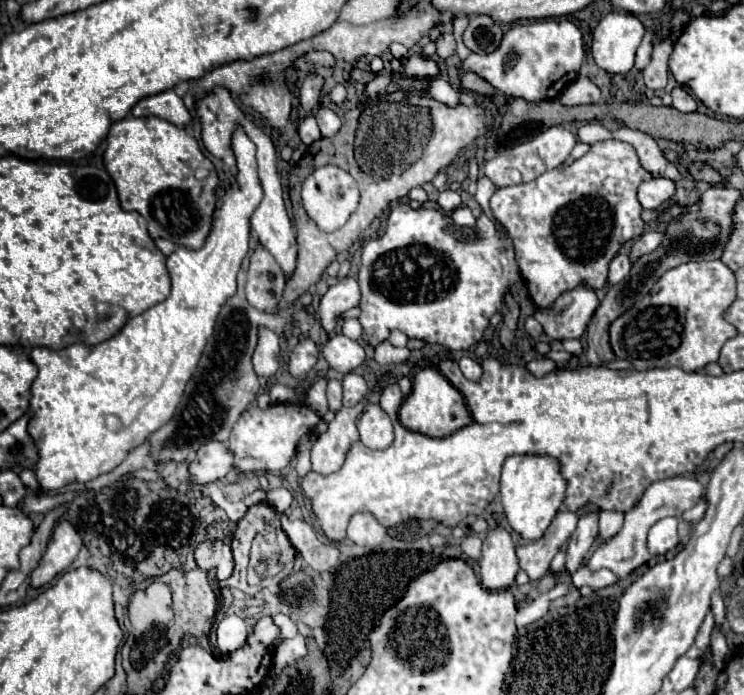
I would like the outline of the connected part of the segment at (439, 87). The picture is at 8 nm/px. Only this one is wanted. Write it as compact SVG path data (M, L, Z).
M433 77L429 79L429 93L433 99L445 103L445 105L459 105L459 97L457 97L457 91L449 85L449 81L441 79L441 77Z

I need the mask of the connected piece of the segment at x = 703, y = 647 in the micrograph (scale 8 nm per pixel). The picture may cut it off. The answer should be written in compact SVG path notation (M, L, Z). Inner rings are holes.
M709 611L707 617L705 617L705 621L703 621L703 625L699 627L699 633L695 637L695 643L687 651L687 657L699 657L699 655L703 655L707 651L707 645L709 645L713 627L715 627L715 617L713 617L713 611Z

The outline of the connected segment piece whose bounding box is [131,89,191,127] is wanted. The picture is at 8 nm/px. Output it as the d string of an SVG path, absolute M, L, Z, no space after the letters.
M173 89L161 91L157 95L145 97L139 103L135 103L135 107L131 109L133 117L147 117L147 115L157 115L177 127L185 127L191 123L191 115L185 109L181 97L175 95Z

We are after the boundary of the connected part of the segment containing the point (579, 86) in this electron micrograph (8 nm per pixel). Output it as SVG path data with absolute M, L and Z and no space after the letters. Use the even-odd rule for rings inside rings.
M579 77L559 95L559 101L563 105L599 103L601 101L601 89L589 77Z

